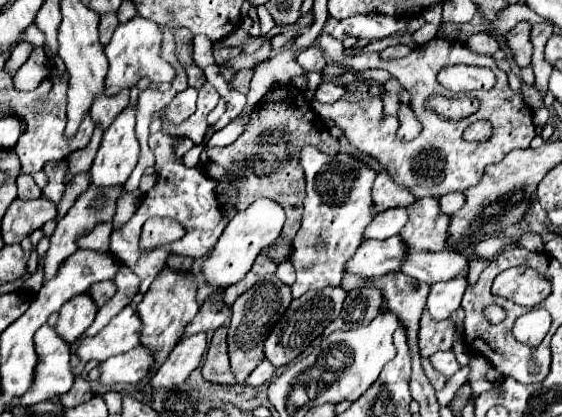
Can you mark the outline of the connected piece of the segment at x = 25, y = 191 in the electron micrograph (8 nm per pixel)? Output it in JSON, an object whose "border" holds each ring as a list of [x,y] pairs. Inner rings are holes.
{"border":[[[31,175],[17,177],[17,197],[19,199],[39,199],[41,197],[41,189],[35,185]]]}

